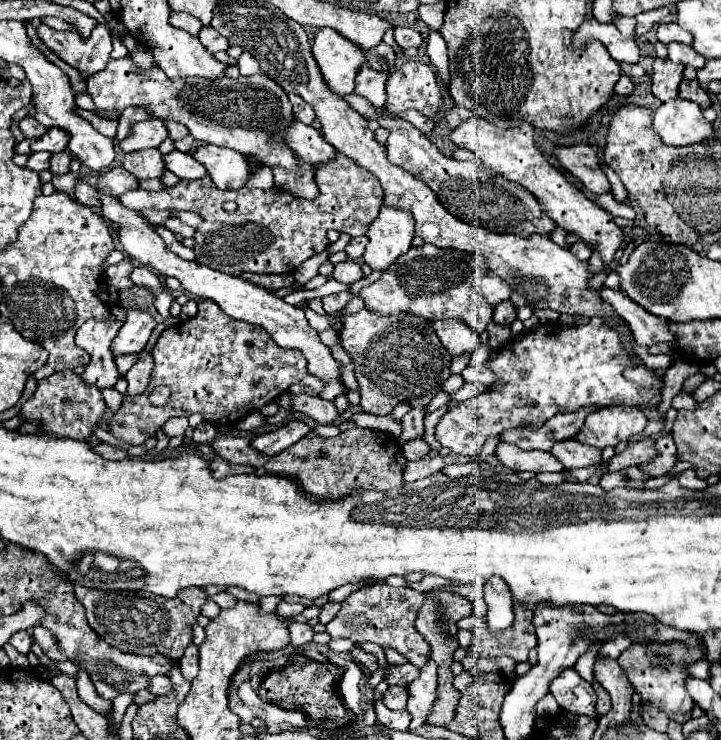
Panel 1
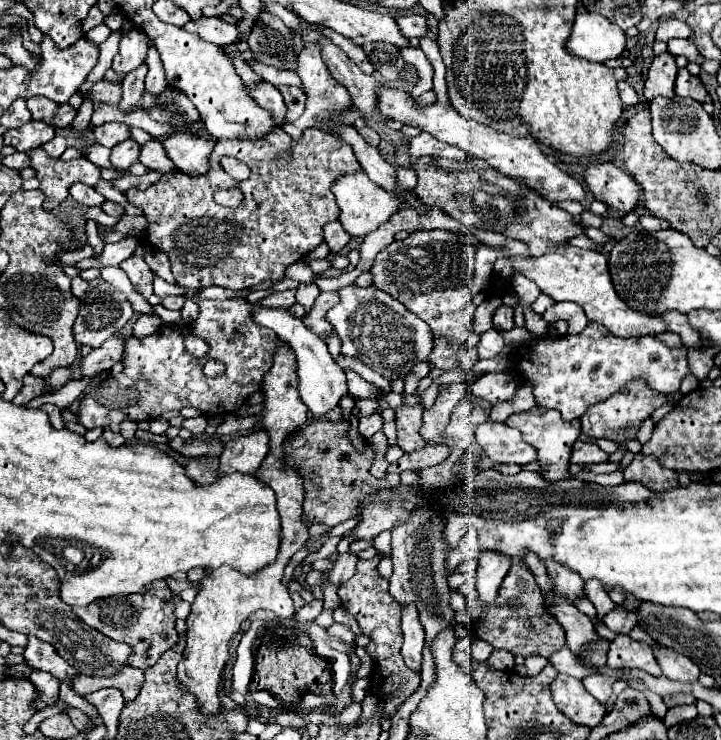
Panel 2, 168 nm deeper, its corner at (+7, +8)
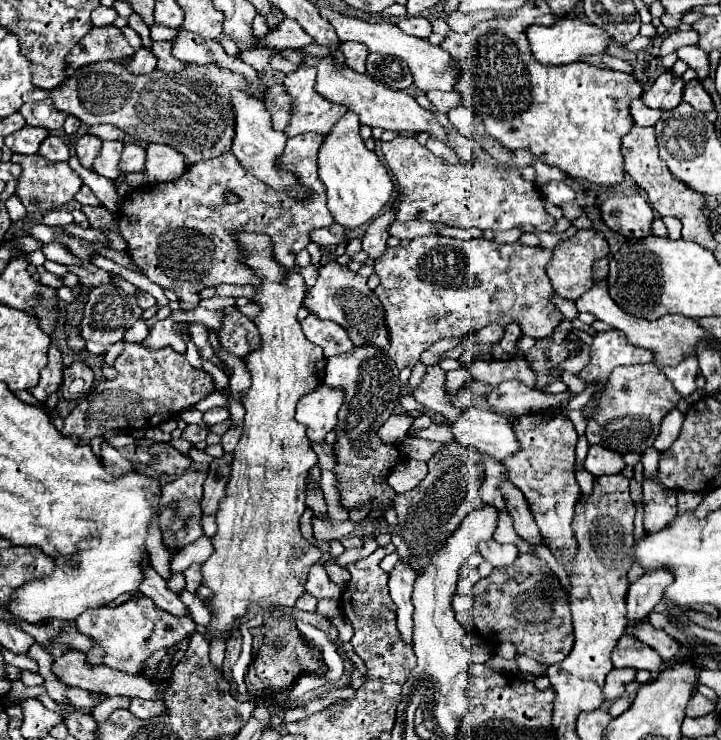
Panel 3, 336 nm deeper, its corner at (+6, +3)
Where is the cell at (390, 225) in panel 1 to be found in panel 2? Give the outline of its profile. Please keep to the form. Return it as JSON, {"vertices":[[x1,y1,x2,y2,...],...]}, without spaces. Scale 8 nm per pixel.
{"vertices":[[355,171,355,173,345,173,343,177,337,177,331,185,331,193,335,195,335,201,341,209,339,221,343,225,343,229,351,235,351,237,363,237,371,231,375,231,381,223,385,223,397,209,395,205,399,205,397,195,383,189,381,185,373,183,365,171]]}

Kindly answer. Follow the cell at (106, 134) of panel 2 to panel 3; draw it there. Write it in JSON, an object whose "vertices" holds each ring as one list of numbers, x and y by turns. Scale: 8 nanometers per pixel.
{"vertices":[[84,134,80,140,78,140,78,146,76,146,76,156,80,158,80,164,84,168,92,170,92,164,94,158,100,152,102,146,102,140,98,136,92,136,92,134]]}

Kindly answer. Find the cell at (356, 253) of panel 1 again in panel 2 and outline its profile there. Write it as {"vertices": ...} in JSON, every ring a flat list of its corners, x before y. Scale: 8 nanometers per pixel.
{"vertices":[[339,221,327,223,327,225,323,227,323,237,325,237,331,253,339,253,339,251,349,243,349,239,351,239,351,235,339,225]]}

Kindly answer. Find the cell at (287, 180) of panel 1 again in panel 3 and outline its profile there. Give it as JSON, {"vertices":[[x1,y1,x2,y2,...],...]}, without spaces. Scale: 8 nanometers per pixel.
{"vertices":[[300,66,296,72,284,78,288,94,294,98,294,114,284,130,286,136,298,136,304,132,316,132,328,136,340,116,348,112,346,106,332,104,314,90,316,68]]}

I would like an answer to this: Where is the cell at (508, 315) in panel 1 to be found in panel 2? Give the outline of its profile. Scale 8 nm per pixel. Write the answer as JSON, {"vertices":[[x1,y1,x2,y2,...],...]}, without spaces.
{"vertices":[[501,305,501,307,495,311,493,327,495,327,495,331,499,331,499,333,513,329,513,327,515,327,515,323,513,323,513,307]]}

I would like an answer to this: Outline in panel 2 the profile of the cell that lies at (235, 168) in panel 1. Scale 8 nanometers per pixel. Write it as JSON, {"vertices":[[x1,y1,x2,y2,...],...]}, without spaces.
{"vertices":[[171,133,161,141,161,145,177,171,185,175,199,175,207,171,207,157,215,147,215,139]]}

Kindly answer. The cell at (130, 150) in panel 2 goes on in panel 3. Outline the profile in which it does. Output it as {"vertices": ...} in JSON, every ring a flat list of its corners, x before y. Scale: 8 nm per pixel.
{"vertices":[[104,142,98,158,94,160,94,170,100,176,116,180,120,176,120,154,124,150,122,142]]}

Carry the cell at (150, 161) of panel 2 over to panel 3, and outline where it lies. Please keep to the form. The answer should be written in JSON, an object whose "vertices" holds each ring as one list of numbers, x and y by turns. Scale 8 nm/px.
{"vertices":[[124,144,120,170,122,170,122,174,144,172,144,148,136,146,136,144]]}

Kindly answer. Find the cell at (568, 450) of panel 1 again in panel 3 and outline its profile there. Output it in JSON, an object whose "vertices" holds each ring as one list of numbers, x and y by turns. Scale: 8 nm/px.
{"vertices":[[590,446,584,468,592,474,592,476,602,476,602,474,618,474,624,468,624,460,620,454,616,454,614,450,602,448,602,446]]}

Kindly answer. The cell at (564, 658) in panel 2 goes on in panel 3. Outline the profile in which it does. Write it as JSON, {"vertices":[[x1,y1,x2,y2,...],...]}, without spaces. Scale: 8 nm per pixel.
{"vertices":[[516,656,516,660,518,660,518,666,520,666,522,672,534,674,534,676,544,674,546,668,548,668,546,664,540,664,540,662,536,662,536,660,532,660,532,658,526,658,526,656]]}

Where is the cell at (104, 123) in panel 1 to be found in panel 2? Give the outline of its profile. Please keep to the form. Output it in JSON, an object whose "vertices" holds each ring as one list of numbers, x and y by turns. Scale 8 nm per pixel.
{"vertices":[[31,97,27,99,27,107,32,120,43,121,53,127,55,125,55,128,69,127,77,113,69,103,55,103,47,97]]}

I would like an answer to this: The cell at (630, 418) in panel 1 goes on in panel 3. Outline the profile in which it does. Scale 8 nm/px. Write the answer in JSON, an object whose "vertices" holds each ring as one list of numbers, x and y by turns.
{"vertices":[[654,364,626,368,620,366,610,374,608,386,598,396,598,410,592,422,588,422,586,440,590,444,604,446,618,454,642,452,648,446,652,446,654,438,658,436,660,420,672,408,676,408,680,398,682,396,672,388,668,378]]}

